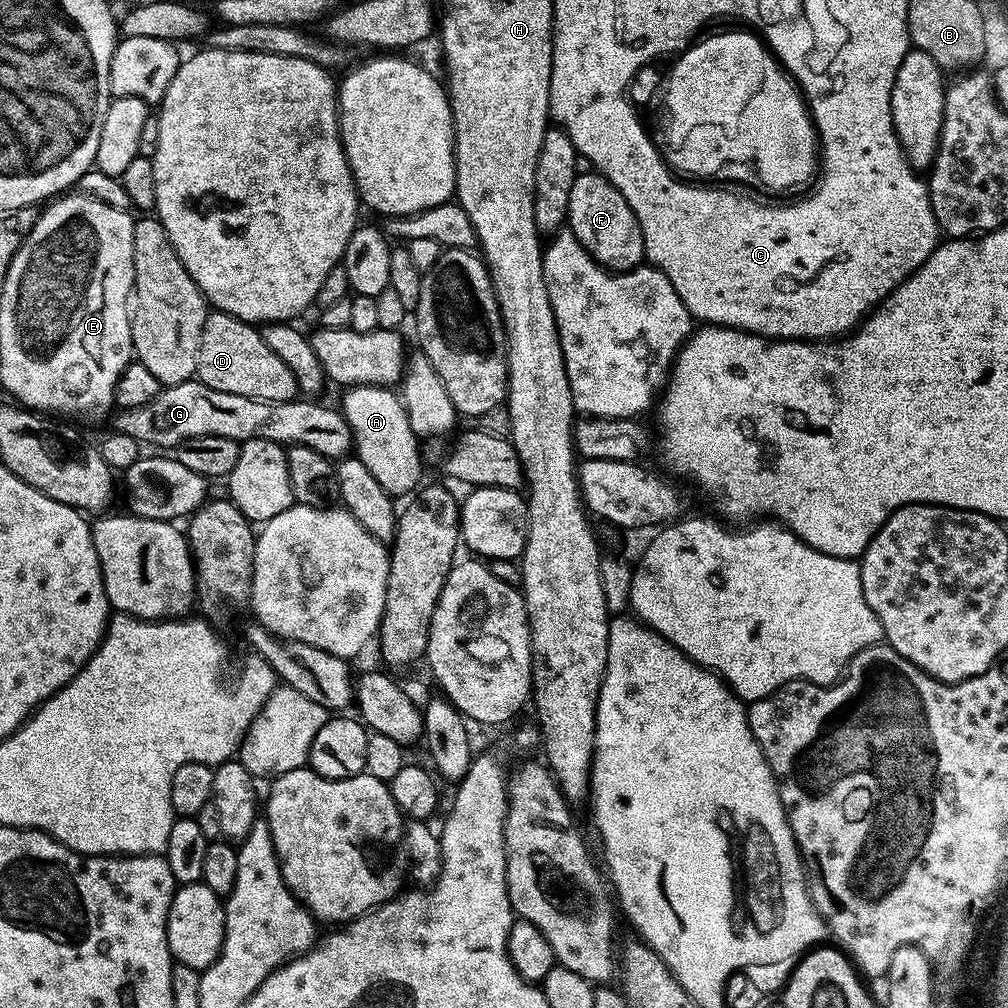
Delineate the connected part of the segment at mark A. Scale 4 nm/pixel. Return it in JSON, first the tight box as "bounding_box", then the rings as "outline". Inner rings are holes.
{"bounding_box":[342,384,422,498],"outline":[[[358,384],[345,392],[342,413],[352,431],[355,456],[374,474],[382,490],[394,498],[407,497],[421,483],[422,444],[410,426],[410,418],[406,418],[399,395],[391,387],[378,384]]]}

